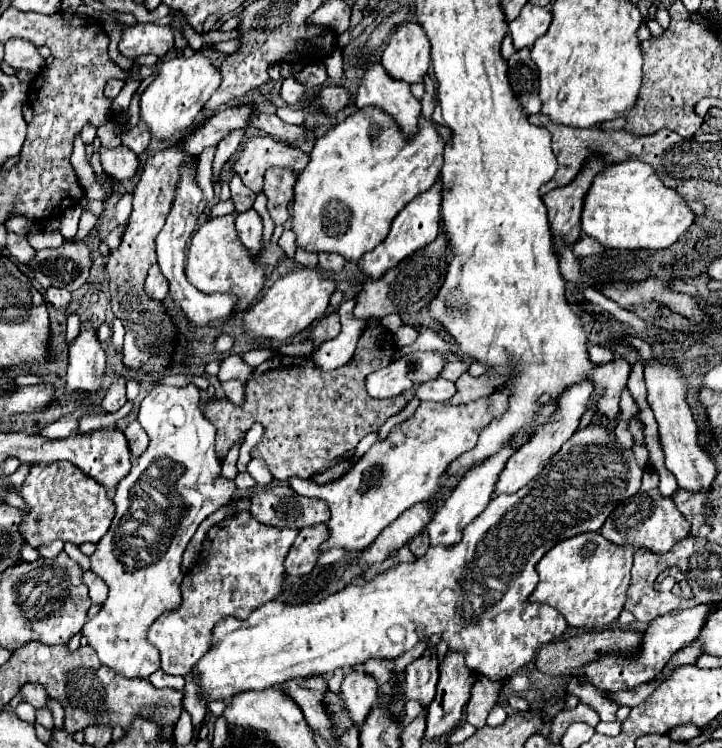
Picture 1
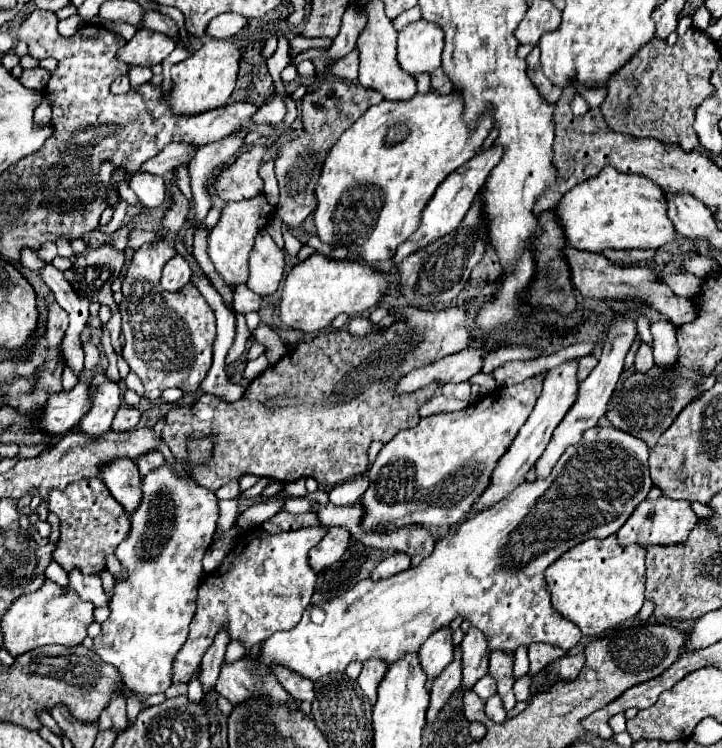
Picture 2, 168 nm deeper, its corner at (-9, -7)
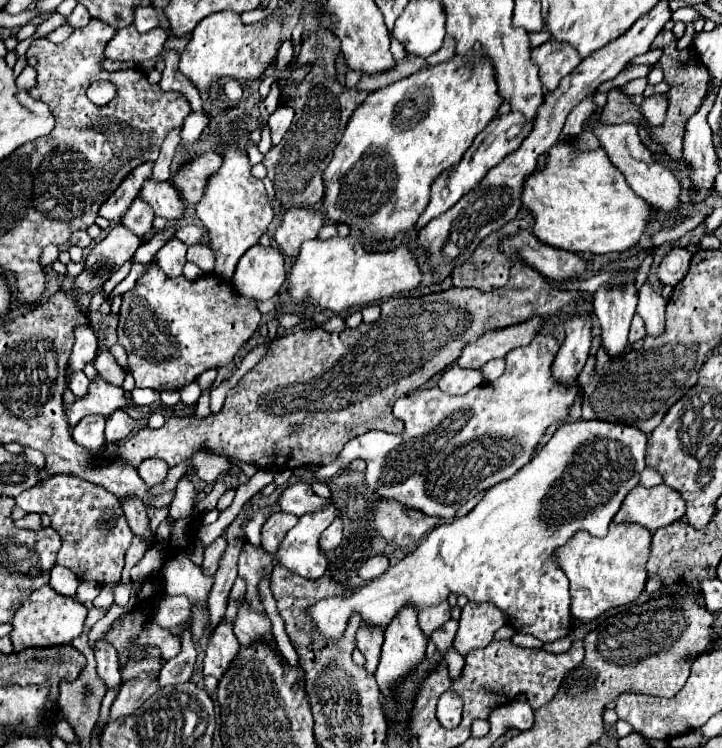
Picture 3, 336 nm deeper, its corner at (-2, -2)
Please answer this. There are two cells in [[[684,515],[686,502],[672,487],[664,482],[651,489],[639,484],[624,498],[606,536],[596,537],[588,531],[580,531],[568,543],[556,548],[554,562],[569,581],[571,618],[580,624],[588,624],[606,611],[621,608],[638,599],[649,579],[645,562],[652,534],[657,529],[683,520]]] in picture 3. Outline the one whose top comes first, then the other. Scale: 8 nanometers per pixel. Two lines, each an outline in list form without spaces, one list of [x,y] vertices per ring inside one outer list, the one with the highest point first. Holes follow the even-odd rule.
[[[638,485],[624,498],[613,523],[635,524],[654,534],[657,529],[683,520],[686,502],[680,493],[669,485],[656,485],[647,489]]]
[[[610,522],[608,534],[596,537],[580,531],[568,543],[556,548],[554,562],[569,581],[571,618],[588,624],[610,609],[621,608],[638,599],[649,579],[645,562],[652,534],[635,524]]]

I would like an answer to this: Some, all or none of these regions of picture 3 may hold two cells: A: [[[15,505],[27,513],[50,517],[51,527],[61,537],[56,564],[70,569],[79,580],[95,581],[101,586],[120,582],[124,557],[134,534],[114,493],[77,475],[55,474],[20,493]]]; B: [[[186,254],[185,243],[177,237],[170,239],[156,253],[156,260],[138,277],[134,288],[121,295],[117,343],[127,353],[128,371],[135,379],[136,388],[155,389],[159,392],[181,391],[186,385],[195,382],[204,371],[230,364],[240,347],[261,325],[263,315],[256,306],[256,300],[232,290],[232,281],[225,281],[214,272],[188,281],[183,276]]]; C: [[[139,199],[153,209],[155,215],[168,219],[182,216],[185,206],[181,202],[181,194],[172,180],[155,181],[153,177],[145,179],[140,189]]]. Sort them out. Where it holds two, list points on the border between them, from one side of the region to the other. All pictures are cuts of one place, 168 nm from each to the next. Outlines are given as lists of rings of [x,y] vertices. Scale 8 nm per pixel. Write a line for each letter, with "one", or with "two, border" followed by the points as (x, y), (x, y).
A: one
B: two, border (156, 261), (159, 268), (169, 277), (182, 276)
C: one

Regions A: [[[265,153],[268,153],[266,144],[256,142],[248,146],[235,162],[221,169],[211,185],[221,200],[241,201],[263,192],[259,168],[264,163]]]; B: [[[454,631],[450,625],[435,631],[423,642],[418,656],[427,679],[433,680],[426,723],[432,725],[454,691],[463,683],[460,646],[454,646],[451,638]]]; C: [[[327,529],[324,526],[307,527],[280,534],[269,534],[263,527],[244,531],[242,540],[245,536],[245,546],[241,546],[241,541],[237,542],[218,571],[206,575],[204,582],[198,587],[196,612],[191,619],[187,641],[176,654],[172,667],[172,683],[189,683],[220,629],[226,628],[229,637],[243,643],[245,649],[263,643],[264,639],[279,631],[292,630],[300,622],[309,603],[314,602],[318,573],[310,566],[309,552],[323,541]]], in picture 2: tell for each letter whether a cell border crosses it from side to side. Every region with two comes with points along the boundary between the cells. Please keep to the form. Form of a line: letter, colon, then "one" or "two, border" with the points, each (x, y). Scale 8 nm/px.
A: one
B: two, border (454, 646), (452, 659), (433, 680)
C: one

